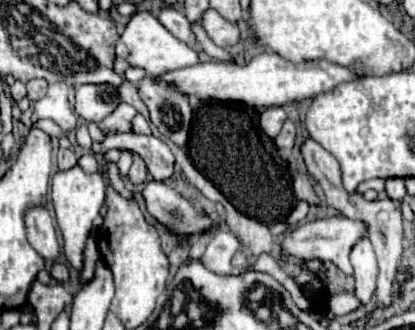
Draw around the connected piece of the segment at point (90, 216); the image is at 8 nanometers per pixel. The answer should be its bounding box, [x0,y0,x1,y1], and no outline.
[51,165,105,269]

